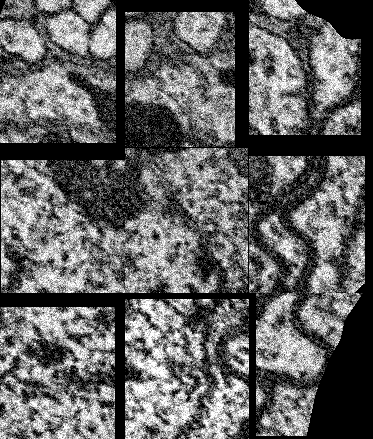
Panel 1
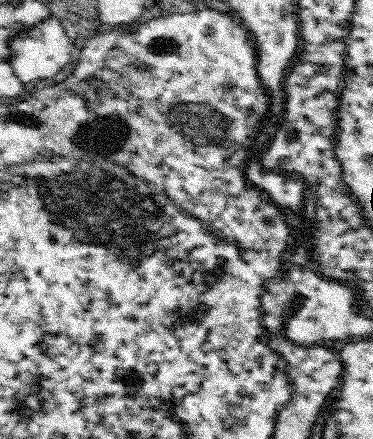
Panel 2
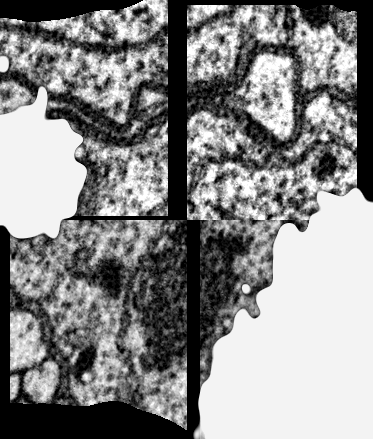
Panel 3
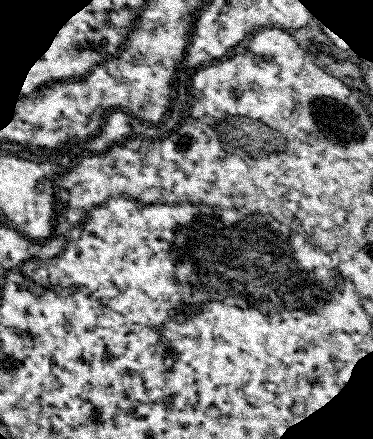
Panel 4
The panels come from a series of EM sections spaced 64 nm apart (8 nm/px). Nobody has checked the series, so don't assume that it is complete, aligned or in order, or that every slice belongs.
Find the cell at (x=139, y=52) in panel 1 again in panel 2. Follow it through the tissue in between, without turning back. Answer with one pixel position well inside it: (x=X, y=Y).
(x=34, y=58)

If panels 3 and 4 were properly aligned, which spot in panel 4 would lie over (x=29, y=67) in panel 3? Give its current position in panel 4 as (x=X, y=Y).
(x=183, y=16)

